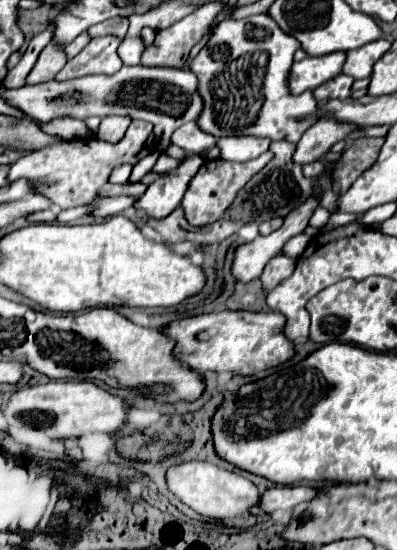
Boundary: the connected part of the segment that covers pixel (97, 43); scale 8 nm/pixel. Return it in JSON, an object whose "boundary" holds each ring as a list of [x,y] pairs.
{"boundary":[[[113,36],[93,38],[75,58],[67,60],[63,70],[55,76],[55,80],[71,80],[87,74],[115,74],[123,66],[123,62],[117,56],[117,46],[121,40]]]}

